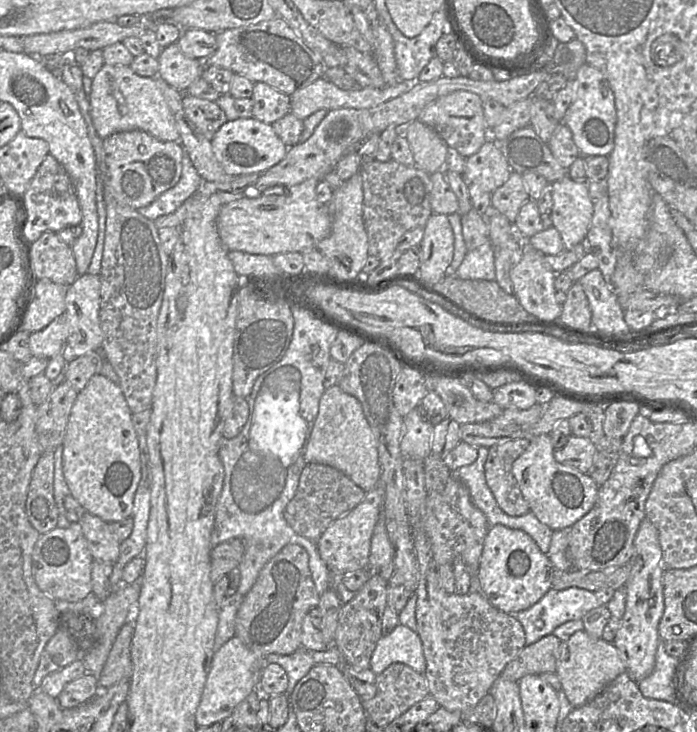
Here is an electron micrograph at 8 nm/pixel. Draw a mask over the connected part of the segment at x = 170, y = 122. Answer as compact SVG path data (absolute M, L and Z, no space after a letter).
M104 64L92 80L90 114L98 135L108 136L133 130L144 131L161 141L179 141L176 122L156 77L142 77L129 66Z

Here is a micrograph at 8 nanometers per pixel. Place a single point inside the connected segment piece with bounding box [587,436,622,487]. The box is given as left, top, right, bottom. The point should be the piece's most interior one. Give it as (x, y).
(607, 452)

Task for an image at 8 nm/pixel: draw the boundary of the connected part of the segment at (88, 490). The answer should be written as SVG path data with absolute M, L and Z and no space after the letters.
M95 374L78 392L62 442L62 468L70 494L87 512L107 523L131 517L134 494L141 479L138 435L132 424L132 415L120 386L103 375Z

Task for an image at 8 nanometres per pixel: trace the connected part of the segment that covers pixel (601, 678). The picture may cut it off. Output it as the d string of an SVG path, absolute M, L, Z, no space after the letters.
M585 630L562 641L557 653L556 671L562 690L573 708L594 699L610 682L626 671L618 650L611 642L592 638Z

